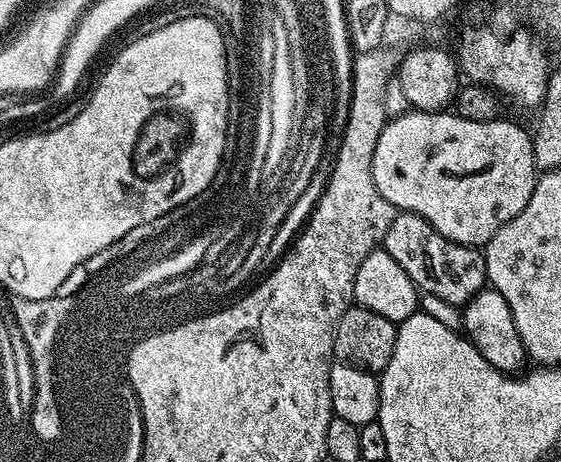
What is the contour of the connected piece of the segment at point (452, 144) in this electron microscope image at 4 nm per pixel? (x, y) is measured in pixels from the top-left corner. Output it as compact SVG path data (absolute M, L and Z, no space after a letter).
M409 110L400 117L387 119L386 125L382 127L382 133L376 142L376 154L372 158L372 178L378 193L396 210L420 214L420 218L427 220L437 232L444 234L444 238L448 238L452 242L471 246L485 246L494 237L496 230L500 230L500 226L504 226L512 218L516 218L516 214L520 214L520 210L524 210L524 206L532 194L536 179L534 141L527 129L525 132L520 125L513 124L512 121L505 120L505 118L497 120L469 120L450 110L439 110L437 112Z

